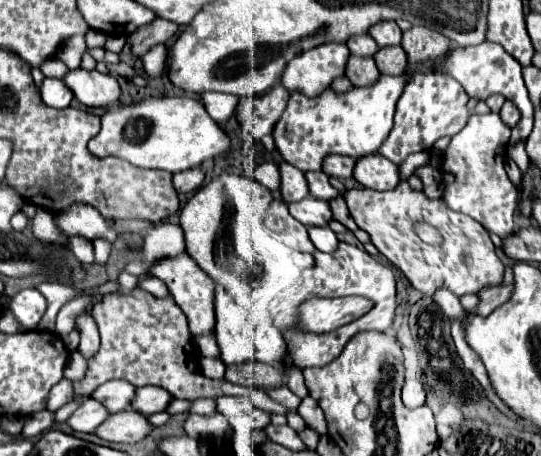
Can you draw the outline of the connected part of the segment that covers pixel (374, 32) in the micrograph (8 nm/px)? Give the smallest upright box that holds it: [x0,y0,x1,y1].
[368,22,402,46]

